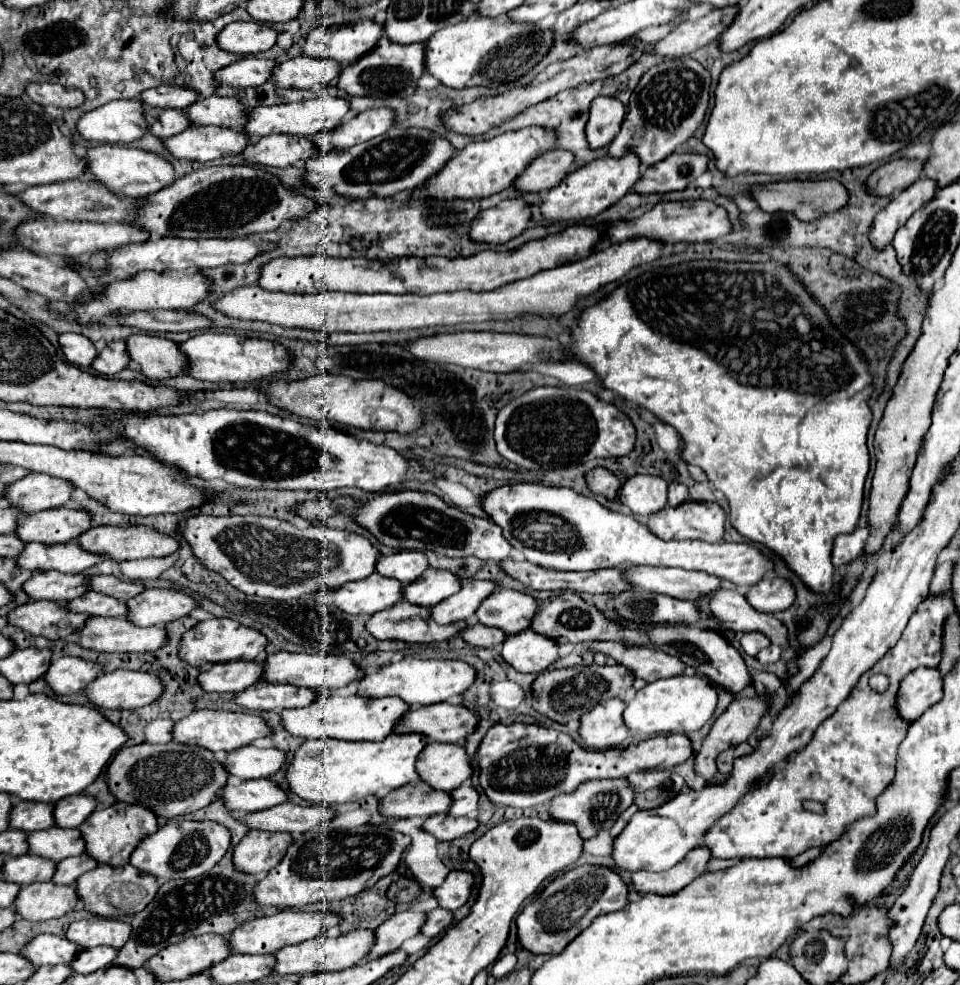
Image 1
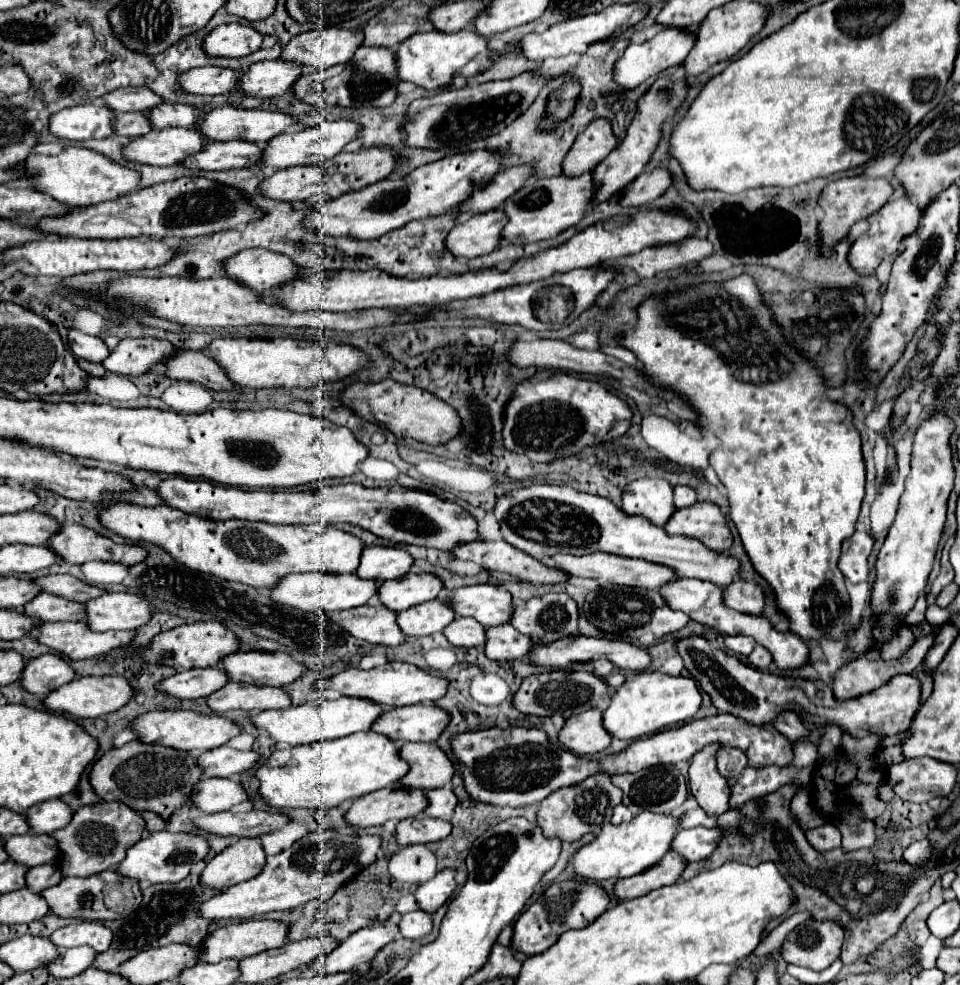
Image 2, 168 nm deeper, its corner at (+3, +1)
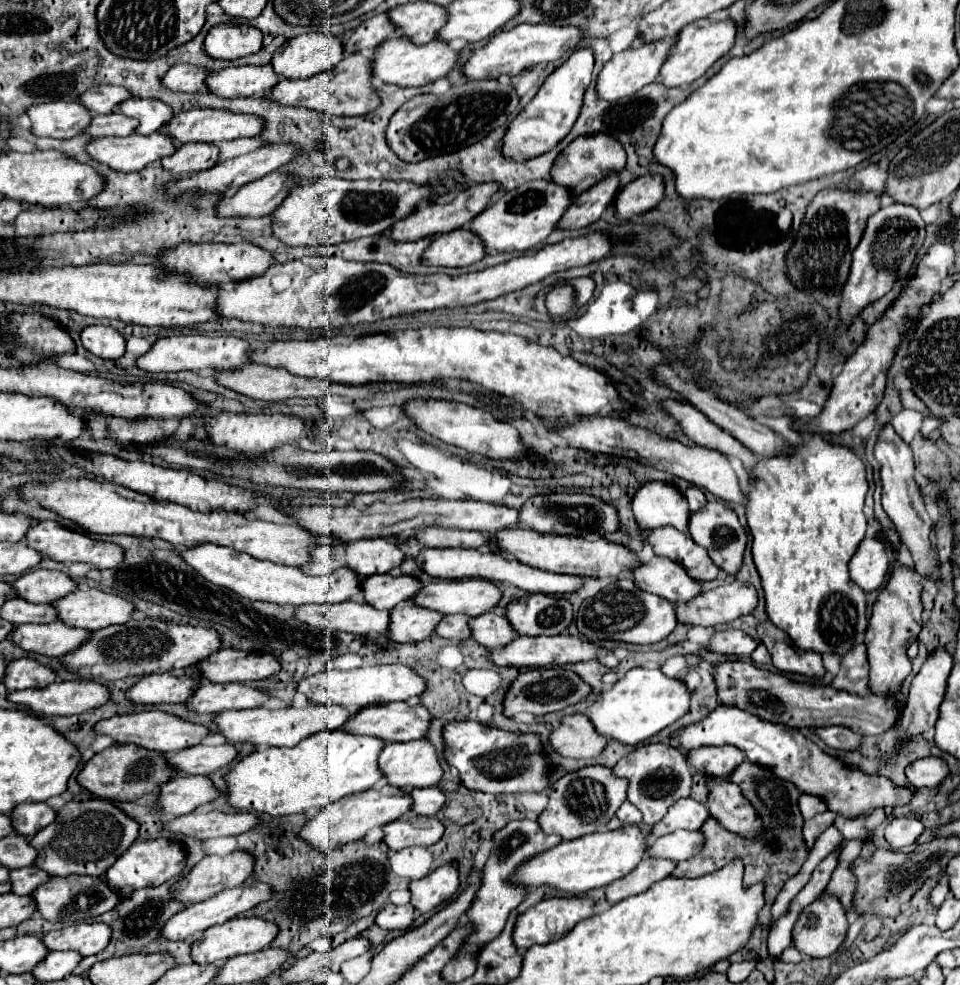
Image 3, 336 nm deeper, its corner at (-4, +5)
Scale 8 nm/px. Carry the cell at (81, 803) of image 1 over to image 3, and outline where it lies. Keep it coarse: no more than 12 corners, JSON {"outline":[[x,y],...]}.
{"outline":[[45,802],[13,810],[13,826],[33,838],[55,822],[57,812]]}

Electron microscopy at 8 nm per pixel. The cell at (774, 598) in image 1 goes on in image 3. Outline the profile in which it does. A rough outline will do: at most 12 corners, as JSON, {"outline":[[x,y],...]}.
{"outline":[[735,580],[677,606],[681,624],[753,614],[755,586]]}

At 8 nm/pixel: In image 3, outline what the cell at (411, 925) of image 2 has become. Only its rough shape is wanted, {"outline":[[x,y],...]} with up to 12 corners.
{"outline":[[387,904],[375,918],[385,930],[409,930],[415,922],[411,904]]}

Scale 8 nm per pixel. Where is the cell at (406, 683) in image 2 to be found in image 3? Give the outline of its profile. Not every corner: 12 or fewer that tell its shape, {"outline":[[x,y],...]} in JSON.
{"outline":[[405,664],[325,670],[297,686],[317,704],[359,710],[423,694]]}

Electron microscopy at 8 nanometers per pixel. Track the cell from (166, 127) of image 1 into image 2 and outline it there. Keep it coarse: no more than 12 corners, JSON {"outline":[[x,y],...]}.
{"outline":[[124,112],[112,118],[114,134],[126,138],[152,130],[144,112]]}

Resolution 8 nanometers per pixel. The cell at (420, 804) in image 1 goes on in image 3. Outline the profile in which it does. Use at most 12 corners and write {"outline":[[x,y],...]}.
{"outline":[[393,786],[351,794],[309,820],[301,838],[331,854],[411,810]]}

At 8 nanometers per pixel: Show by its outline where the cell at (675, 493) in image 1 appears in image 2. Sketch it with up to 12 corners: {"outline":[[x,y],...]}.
{"outline":[[690,486],[674,488],[676,508],[696,502],[696,492]]}

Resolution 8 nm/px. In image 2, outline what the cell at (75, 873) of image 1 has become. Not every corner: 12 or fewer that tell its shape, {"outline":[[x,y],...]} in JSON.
{"outline":[[56,864],[28,868],[26,888],[42,892],[62,880]]}

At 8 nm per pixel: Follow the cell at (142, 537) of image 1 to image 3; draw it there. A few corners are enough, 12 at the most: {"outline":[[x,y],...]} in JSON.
{"outline":[[37,522],[27,546],[59,562],[101,570],[123,562],[119,544]]}

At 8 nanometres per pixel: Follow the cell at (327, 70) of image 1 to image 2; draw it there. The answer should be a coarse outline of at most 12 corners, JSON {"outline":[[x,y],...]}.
{"outline":[[284,60],[252,64],[238,80],[246,96],[272,98],[302,74]]}

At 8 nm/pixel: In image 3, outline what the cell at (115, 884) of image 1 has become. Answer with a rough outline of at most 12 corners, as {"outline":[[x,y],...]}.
{"outline":[[49,878],[31,896],[49,922],[81,922],[121,902],[103,878]]}

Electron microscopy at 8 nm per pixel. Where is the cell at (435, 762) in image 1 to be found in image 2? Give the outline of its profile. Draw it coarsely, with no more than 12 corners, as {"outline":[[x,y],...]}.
{"outline":[[406,742],[404,788],[432,790],[452,780],[454,766],[434,742]]}

